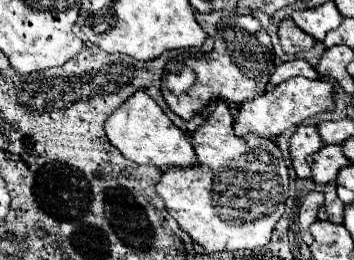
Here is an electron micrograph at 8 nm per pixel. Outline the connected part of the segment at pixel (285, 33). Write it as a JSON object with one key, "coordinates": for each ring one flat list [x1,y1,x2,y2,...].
{"coordinates":[[286,16,278,28,278,38,280,38,280,44,282,44,282,50,286,54,298,54,302,50,310,50,316,40,312,40,312,36,308,36,306,32,302,32,294,20,290,16]]}

